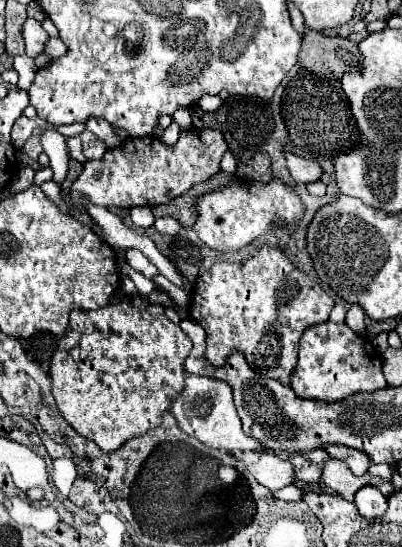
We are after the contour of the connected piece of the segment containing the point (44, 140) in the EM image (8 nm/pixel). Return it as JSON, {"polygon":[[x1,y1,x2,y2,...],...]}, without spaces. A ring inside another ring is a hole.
{"polygon":[[47,130,41,136,41,144,43,144,43,150,47,152,47,156,51,160,49,166,53,168,53,182,61,186,65,176,67,176,67,166,69,166,66,139,58,132]]}

